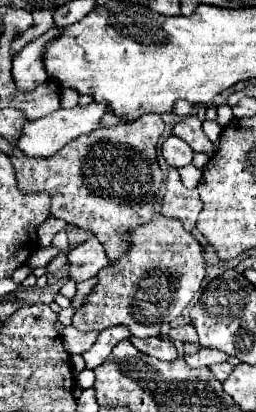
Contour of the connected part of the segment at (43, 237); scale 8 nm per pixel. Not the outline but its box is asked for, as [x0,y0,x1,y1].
[38,217,68,247]

